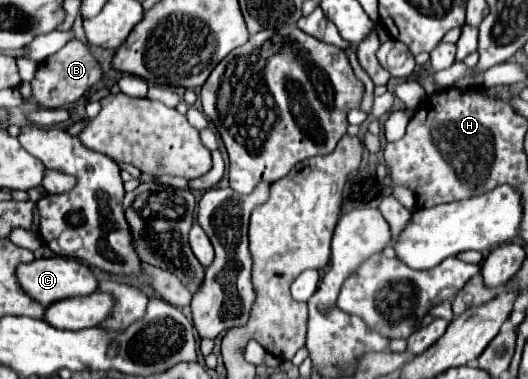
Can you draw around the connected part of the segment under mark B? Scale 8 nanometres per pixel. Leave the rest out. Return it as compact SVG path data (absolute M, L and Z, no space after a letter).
M74 39L38 65L38 71L32 79L32 99L26 99L26 103L34 103L38 107L48 109L60 109L64 105L76 103L92 85L100 83L104 77L106 73L102 71L100 61L92 55L90 45Z

